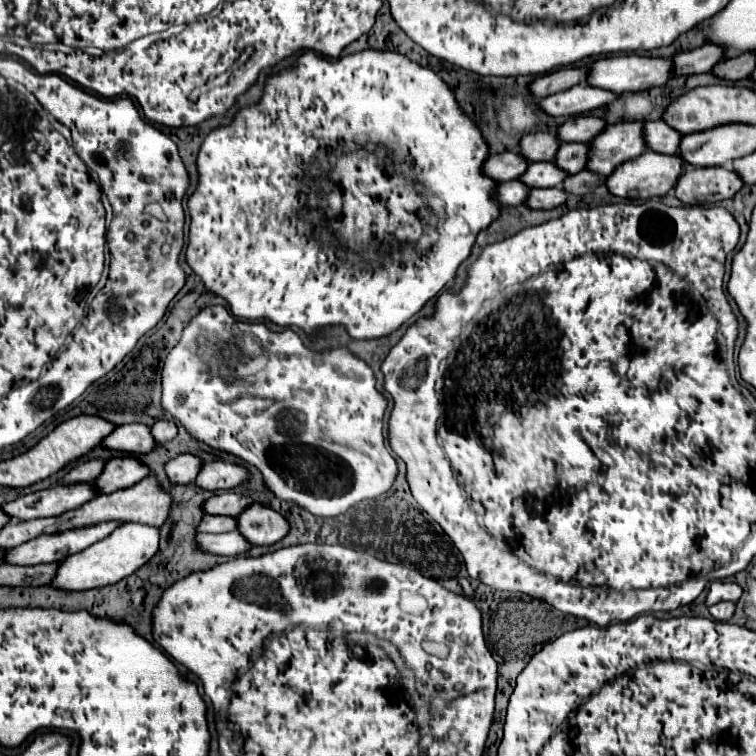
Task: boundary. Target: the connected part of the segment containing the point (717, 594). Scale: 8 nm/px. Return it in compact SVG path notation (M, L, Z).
M714 581L710 585L710 591L708 591L708 597L706 597L706 605L714 605L714 603L720 603L720 601L738 601L742 597L744 589L738 585L738 583L732 583L732 581Z

